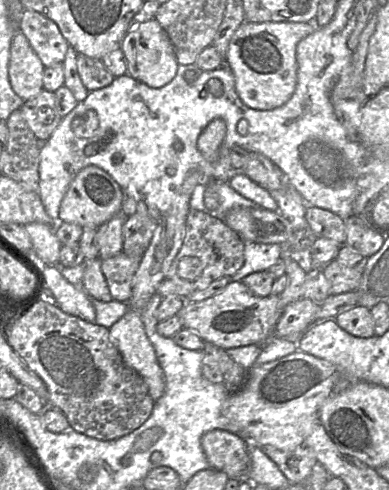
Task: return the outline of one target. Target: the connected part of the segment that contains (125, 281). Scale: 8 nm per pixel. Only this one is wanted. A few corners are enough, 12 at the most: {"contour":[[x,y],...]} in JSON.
{"contour":[[142,257],[101,260],[112,299],[128,302]]}

